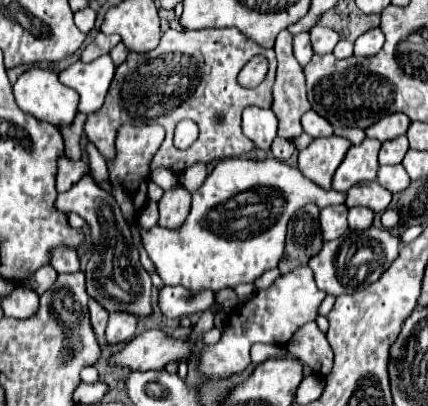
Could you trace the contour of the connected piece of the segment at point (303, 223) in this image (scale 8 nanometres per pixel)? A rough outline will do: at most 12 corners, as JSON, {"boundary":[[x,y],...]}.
{"boundary":[[316,204],[290,218],[282,274],[320,252]]}

